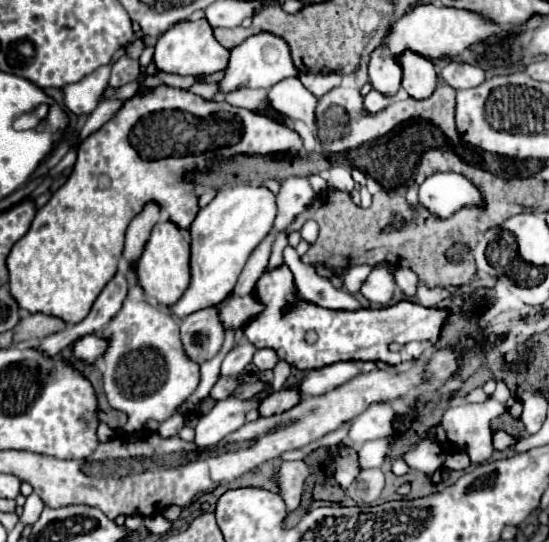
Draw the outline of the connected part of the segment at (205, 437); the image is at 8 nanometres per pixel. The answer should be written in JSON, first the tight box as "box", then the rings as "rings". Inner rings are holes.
{"box":[195,384,273,448],"rings":[[[267,384],[259,394],[251,396],[249,400],[239,400],[239,398],[229,396],[225,400],[215,402],[215,406],[207,414],[203,414],[195,426],[195,444],[199,448],[215,446],[215,442],[219,442],[227,434],[243,426],[245,414],[257,408],[259,402],[267,398],[269,394],[273,394],[271,384]]]}

